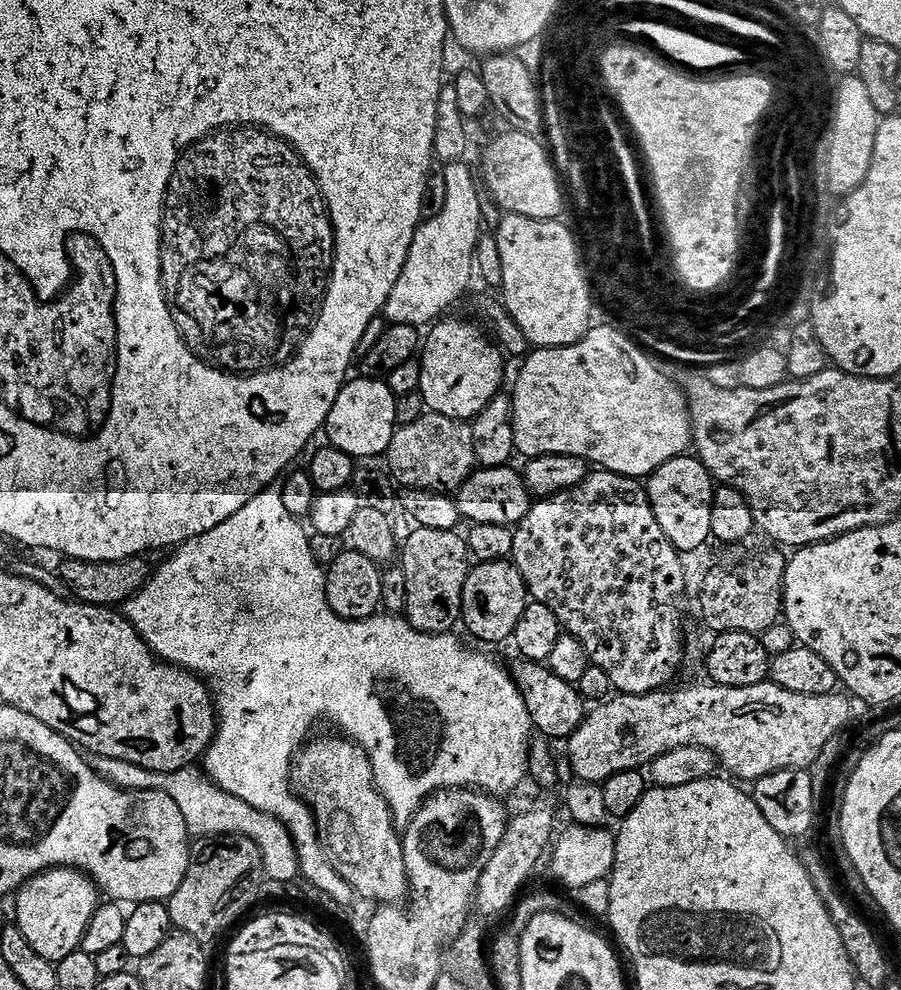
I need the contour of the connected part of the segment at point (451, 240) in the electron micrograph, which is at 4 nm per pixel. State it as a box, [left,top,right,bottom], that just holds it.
[382,162,480,326]

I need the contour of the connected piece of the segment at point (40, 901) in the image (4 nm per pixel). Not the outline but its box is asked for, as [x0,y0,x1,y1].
[14,868,98,962]

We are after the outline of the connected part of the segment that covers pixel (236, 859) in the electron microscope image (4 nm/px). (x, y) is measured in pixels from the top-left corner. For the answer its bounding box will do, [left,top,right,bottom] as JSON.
[167,839,263,946]

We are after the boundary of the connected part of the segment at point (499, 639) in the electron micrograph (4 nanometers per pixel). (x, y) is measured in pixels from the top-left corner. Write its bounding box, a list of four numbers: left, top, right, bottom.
[462,561,528,644]

